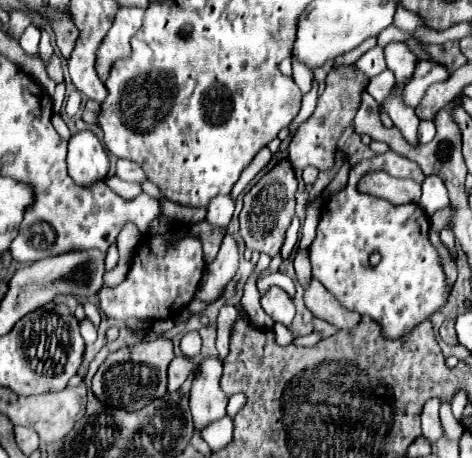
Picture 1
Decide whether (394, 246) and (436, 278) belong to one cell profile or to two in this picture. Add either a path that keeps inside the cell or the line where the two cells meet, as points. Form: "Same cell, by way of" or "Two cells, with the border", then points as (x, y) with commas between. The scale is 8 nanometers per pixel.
Same cell, by way of (424, 267)

